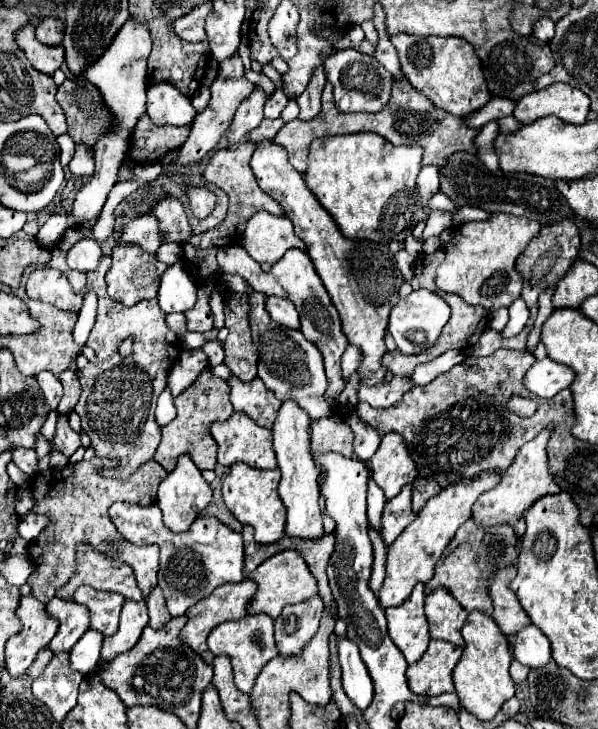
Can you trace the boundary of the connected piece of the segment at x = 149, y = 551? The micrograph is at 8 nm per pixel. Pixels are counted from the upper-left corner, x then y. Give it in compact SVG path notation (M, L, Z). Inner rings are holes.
M154 459L144 463L135 473L133 473L126 480L116 480L111 478L105 478L100 473L100 469L92 465L92 461L82 461L78 465L68 465L66 469L58 469L58 483L52 485L52 489L48 493L46 487L38 487L40 489L40 495L34 495L34 509L36 513L46 513L50 515L50 525L38 535L36 541L30 543L30 555L36 563L36 571L34 575L30 577L28 585L32 585L32 595L36 599L40 599L40 603L48 603L48 599L54 597L54 591L58 587L62 587L70 577L72 577L72 571L76 571L76 561L74 561L74 551L76 551L76 545L80 543L92 543L92 547L100 549L102 553L106 553L110 559L120 559L120 561L126 561L132 569L134 569L134 575L136 575L136 581L138 581L138 587L140 591L144 593L144 599L148 599L150 591L158 585L156 581L156 573L158 573L158 559L160 559L160 549L156 545L144 545L144 547L136 547L132 543L128 543L126 539L120 539L120 533L114 529L112 521L110 521L110 515L108 515L108 509L112 503L116 501L122 501L122 503L140 503L140 505L152 505L156 501L156 489L160 485L160 481L168 475Z

